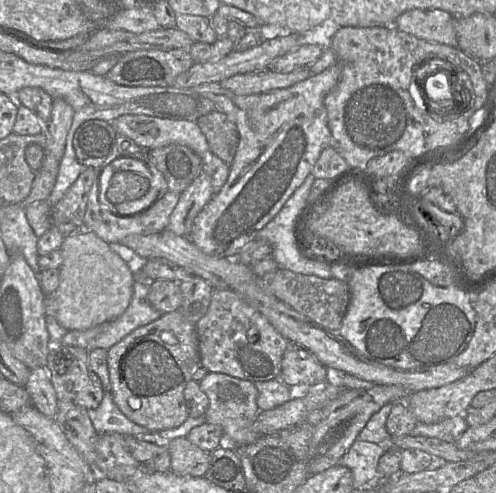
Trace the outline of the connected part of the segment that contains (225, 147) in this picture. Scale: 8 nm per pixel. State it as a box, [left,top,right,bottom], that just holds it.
[196,110,239,164]

